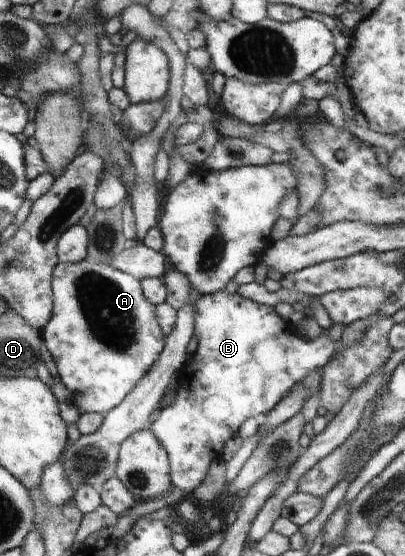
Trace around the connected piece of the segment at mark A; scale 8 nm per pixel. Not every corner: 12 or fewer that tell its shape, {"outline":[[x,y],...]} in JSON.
{"outline":[[55,270],[44,329],[83,413],[107,415],[167,345],[143,281]]}

